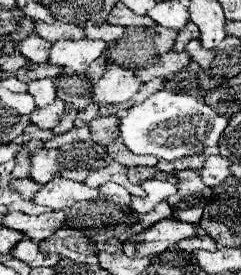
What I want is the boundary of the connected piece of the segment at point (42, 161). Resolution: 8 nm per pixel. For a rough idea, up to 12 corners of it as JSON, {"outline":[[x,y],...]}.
{"outline":[[92,140],[30,152],[30,178],[84,182],[106,166],[106,150]]}

